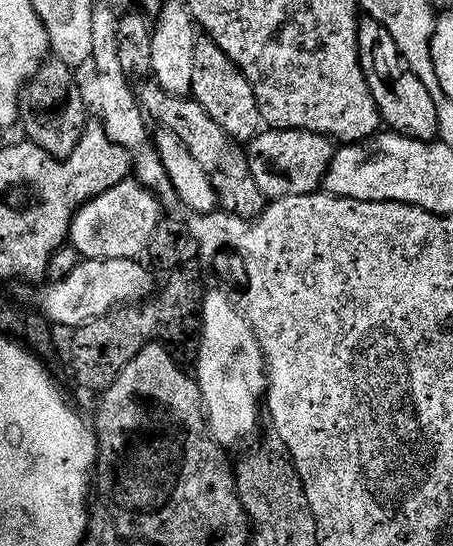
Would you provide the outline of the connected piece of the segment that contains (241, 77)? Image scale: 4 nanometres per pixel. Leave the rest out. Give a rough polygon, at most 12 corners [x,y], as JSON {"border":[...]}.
{"border":[[195,42],[193,96],[246,143],[261,131],[249,79]]}

